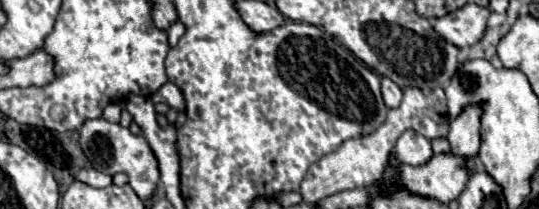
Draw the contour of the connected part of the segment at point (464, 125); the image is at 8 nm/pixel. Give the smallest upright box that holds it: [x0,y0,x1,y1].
[449,104,481,158]

